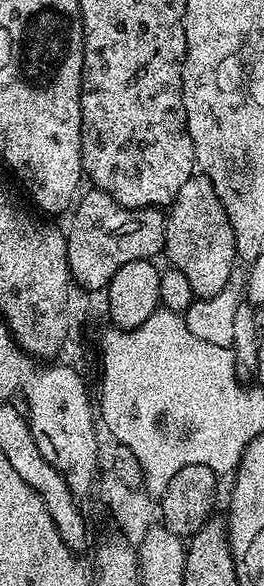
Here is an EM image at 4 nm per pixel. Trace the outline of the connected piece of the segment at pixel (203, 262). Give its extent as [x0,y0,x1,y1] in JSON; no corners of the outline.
[165,174,237,297]

